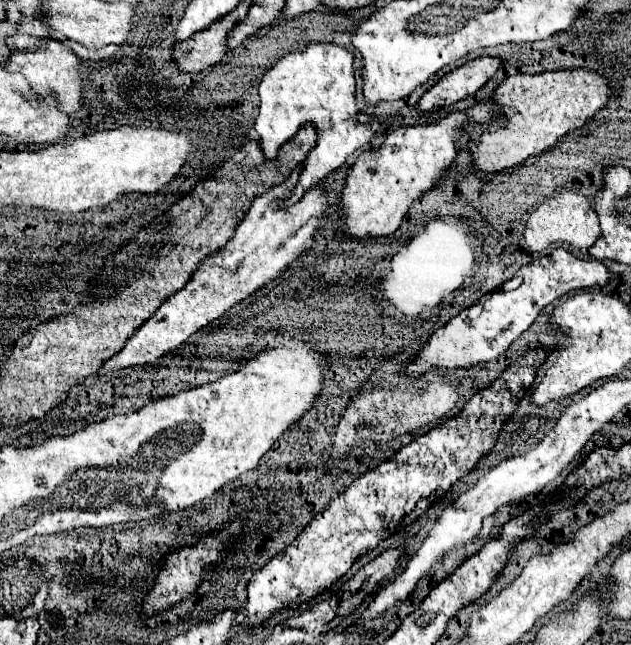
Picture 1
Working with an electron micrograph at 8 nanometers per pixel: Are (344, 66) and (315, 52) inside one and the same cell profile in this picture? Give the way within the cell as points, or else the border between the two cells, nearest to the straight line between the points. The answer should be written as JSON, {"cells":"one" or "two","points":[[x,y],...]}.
{"cells":"one","points":[[346,63],[327,64]]}

